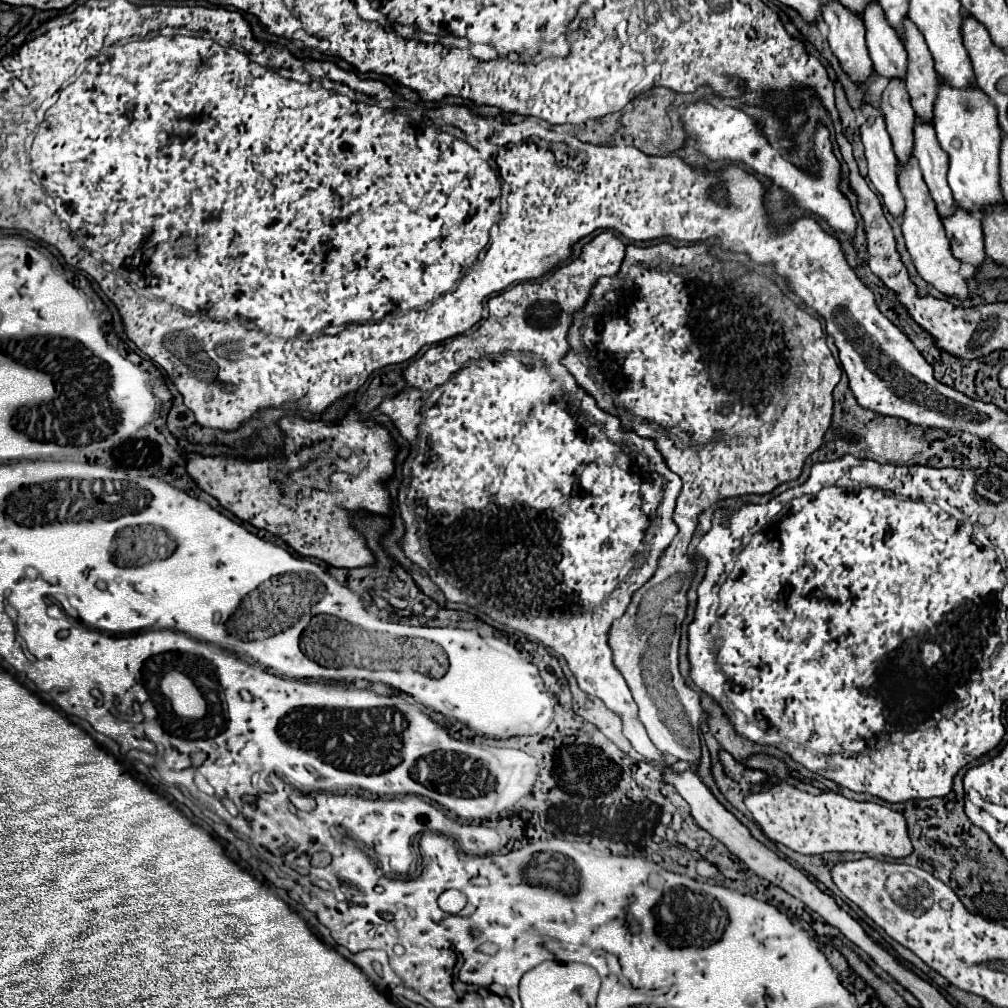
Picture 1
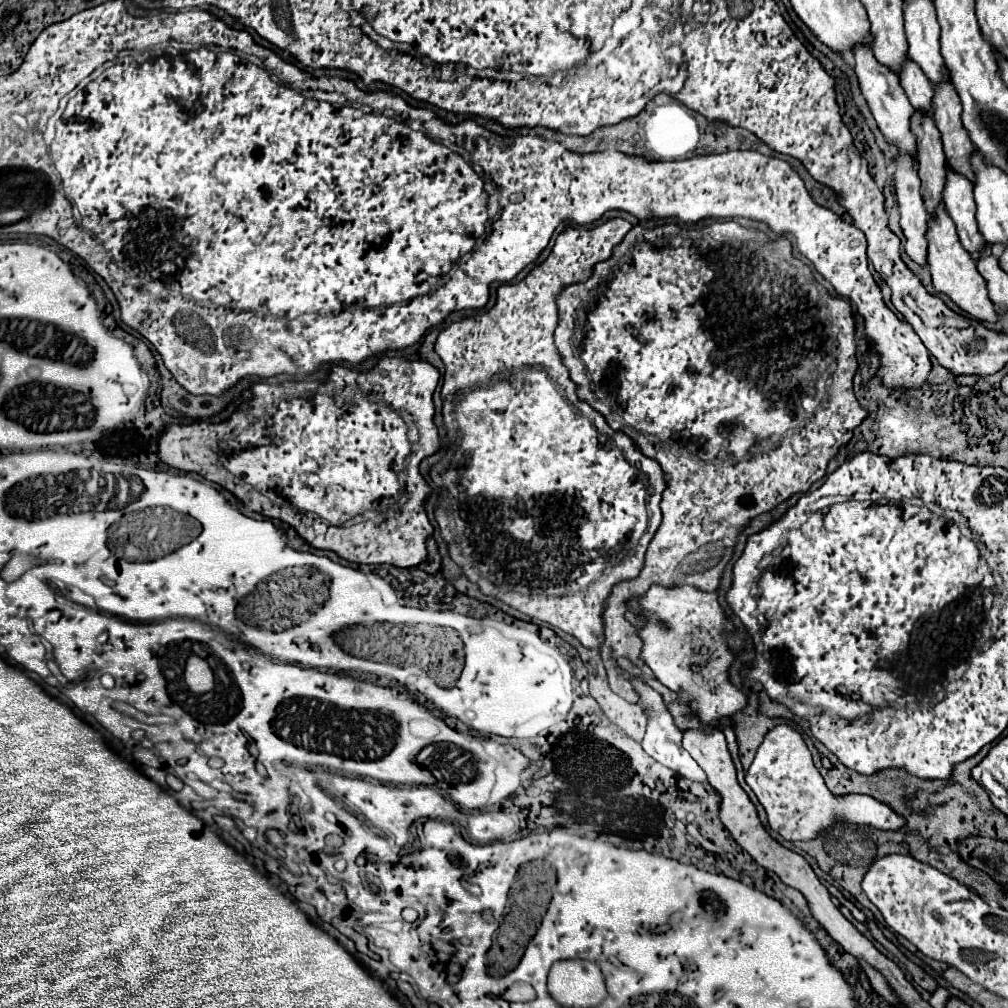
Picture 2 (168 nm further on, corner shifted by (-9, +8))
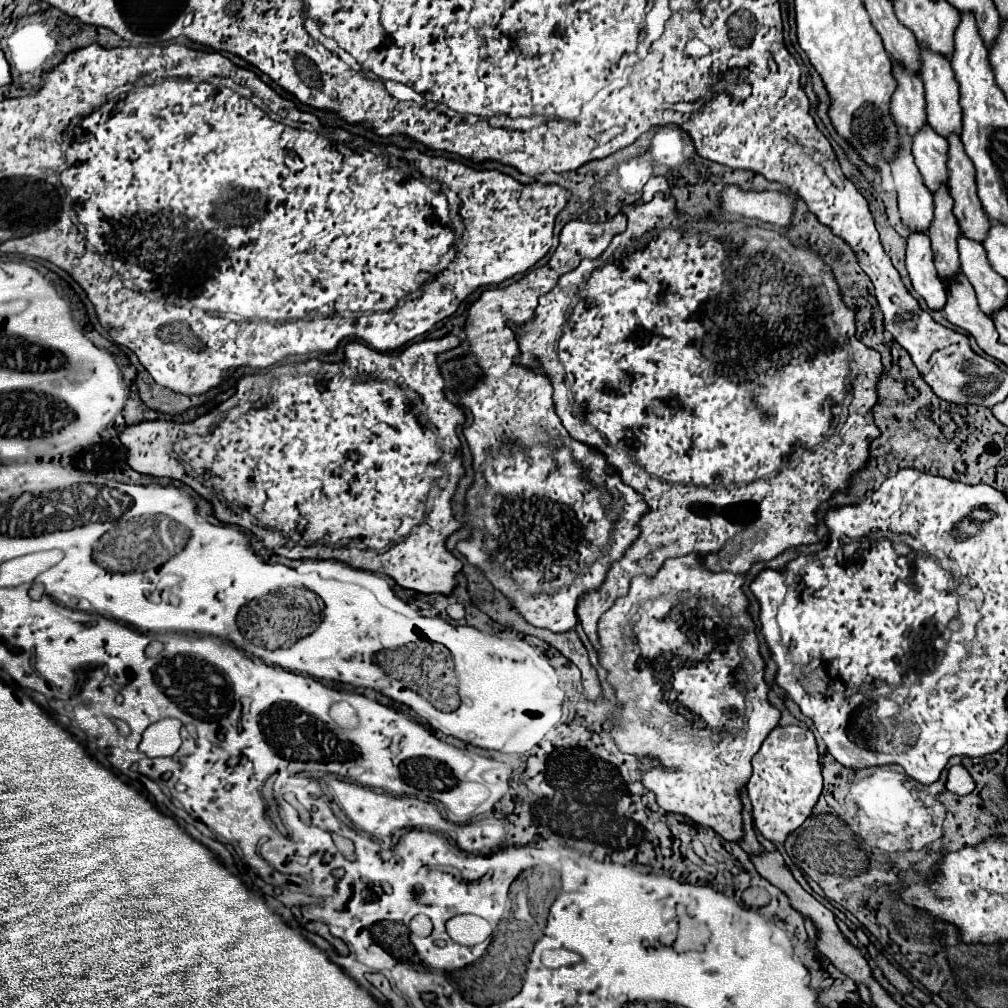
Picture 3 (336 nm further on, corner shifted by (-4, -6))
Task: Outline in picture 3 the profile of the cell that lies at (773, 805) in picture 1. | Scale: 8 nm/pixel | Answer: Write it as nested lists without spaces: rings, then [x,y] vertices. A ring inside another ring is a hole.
[[[776,726],[752,760],[754,774],[748,784],[756,828],[770,842],[784,842],[810,814],[822,792],[822,768],[812,730],[802,726]]]

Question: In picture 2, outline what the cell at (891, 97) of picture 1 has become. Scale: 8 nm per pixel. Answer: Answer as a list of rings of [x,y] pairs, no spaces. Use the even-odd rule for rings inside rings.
[[[915,110],[911,116],[911,132],[917,140],[917,172],[921,178],[921,196],[929,212],[943,200],[943,166],[945,154],[939,144],[939,130],[929,114]]]

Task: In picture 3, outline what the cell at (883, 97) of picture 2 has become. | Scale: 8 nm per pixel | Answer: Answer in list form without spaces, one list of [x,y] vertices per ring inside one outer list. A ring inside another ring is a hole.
[[[900,130],[902,148],[898,156],[890,162],[896,192],[898,192],[898,210],[900,220],[912,232],[928,234],[932,218],[934,218],[934,198],[926,192],[922,184],[922,176],[918,176],[918,168],[914,168],[914,156],[910,156],[910,138],[906,130]]]

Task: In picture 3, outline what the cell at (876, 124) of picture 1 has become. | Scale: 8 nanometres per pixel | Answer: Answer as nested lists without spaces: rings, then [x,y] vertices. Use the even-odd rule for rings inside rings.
[[[916,232],[910,234],[906,250],[906,268],[914,290],[924,298],[926,306],[930,310],[942,310],[946,304],[946,286],[936,274],[928,236]]]

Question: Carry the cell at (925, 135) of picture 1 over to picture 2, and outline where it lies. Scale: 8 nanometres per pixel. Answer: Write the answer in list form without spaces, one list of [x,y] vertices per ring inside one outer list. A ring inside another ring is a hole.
[[[949,164],[945,174],[943,200],[951,220],[957,226],[957,234],[965,250],[973,254],[973,260],[977,260],[979,250],[983,246],[983,236],[979,234],[977,222],[975,222],[975,202],[971,198],[971,182],[963,174],[953,170]]]

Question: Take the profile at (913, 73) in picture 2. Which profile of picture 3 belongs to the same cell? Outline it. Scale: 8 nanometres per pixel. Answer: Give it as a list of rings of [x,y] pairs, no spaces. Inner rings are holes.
[[[930,126],[922,128],[912,140],[912,156],[922,174],[924,186],[936,192],[940,186],[948,184],[948,142],[938,136]]]

